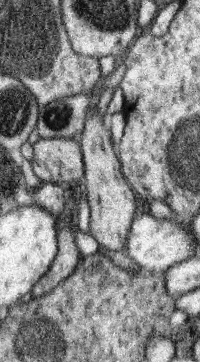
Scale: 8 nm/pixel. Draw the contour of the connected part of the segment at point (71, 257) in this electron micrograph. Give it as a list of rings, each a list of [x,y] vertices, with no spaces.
[[[64,227],[56,234],[58,251],[49,271],[32,287],[32,297],[42,297],[52,291],[76,270],[81,254],[76,246],[76,229]]]

